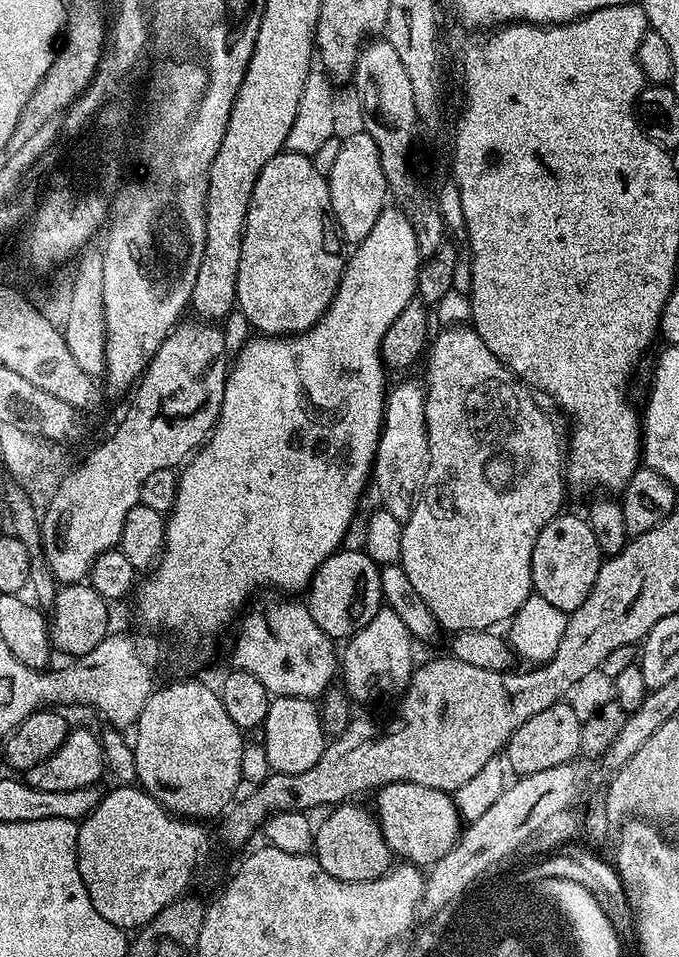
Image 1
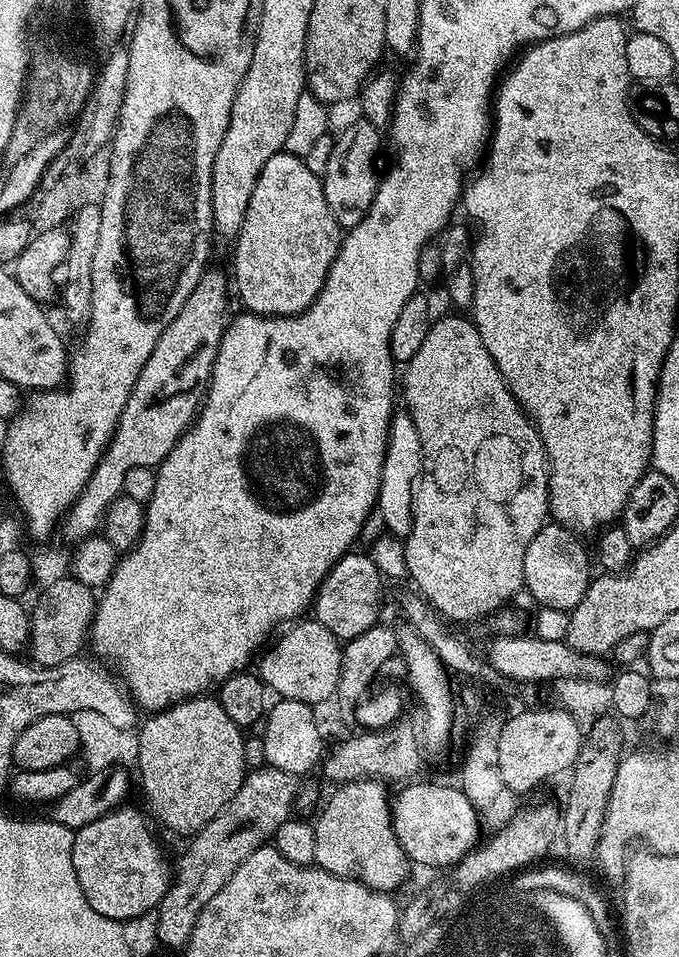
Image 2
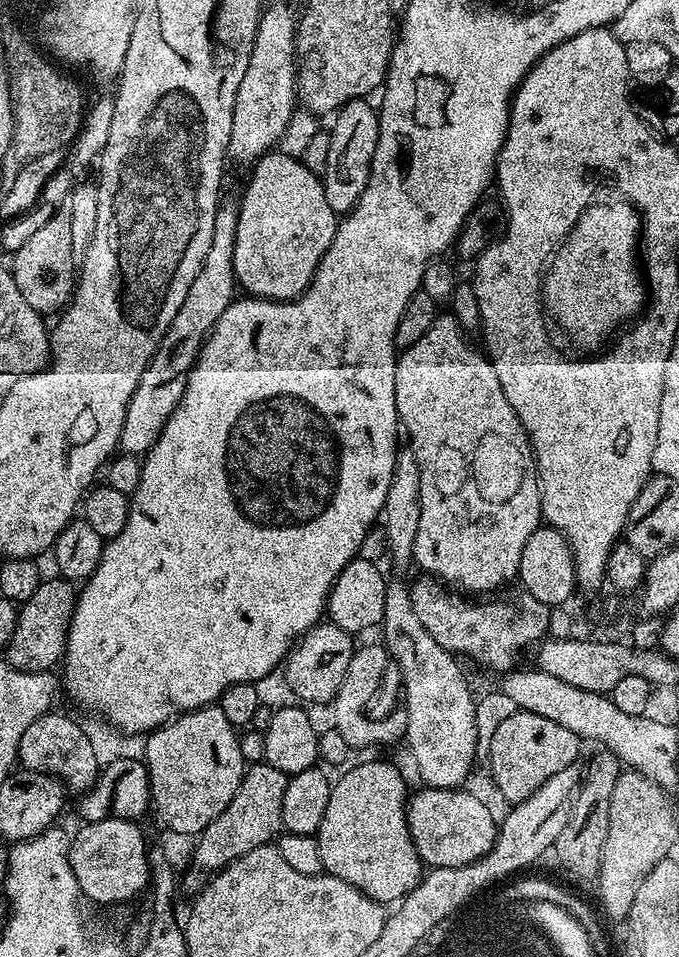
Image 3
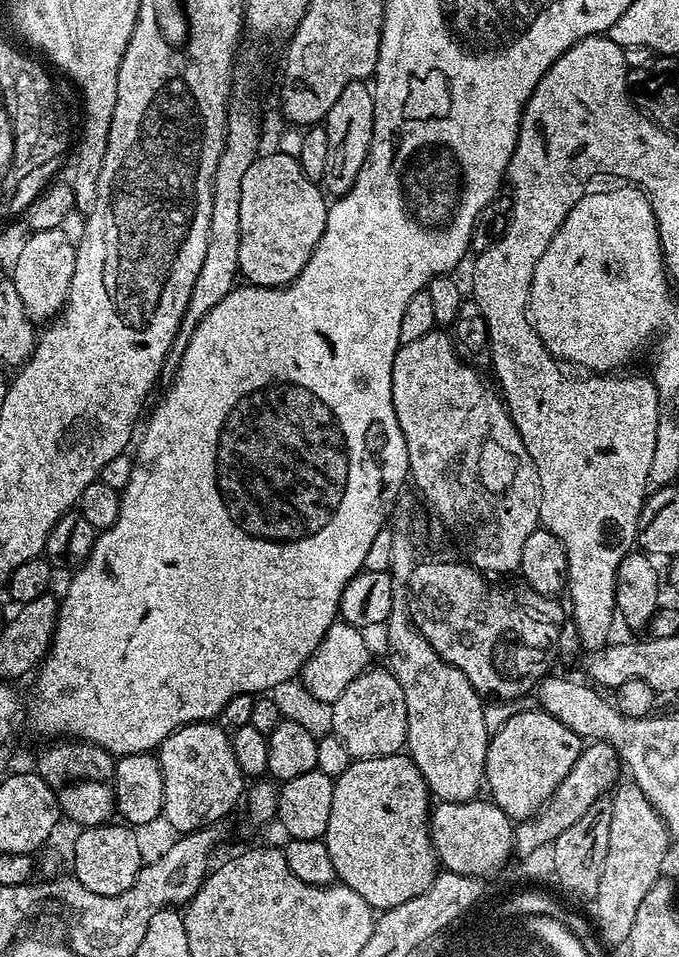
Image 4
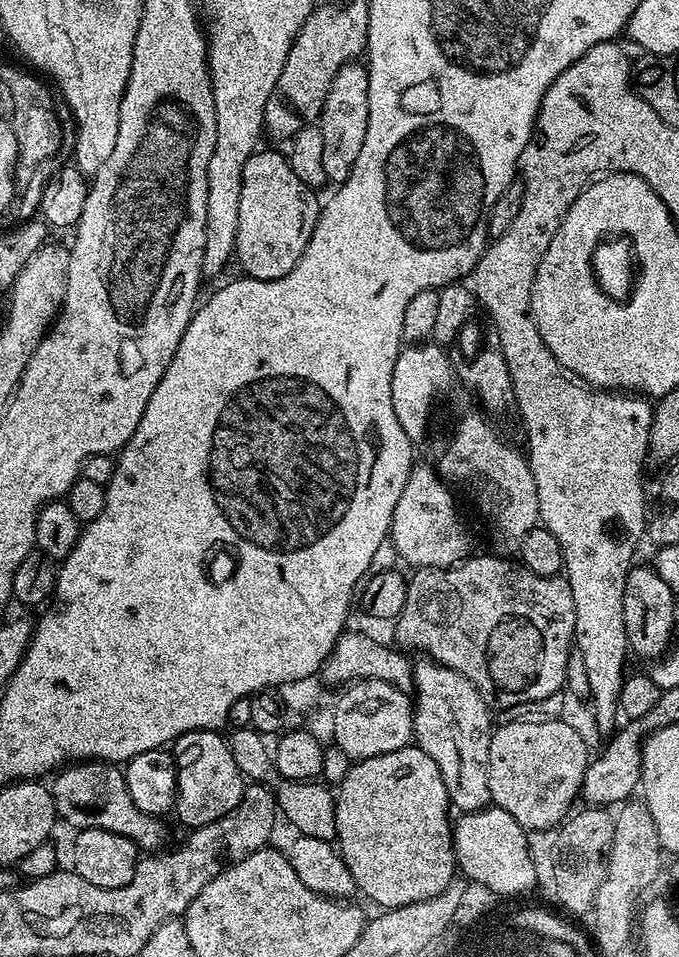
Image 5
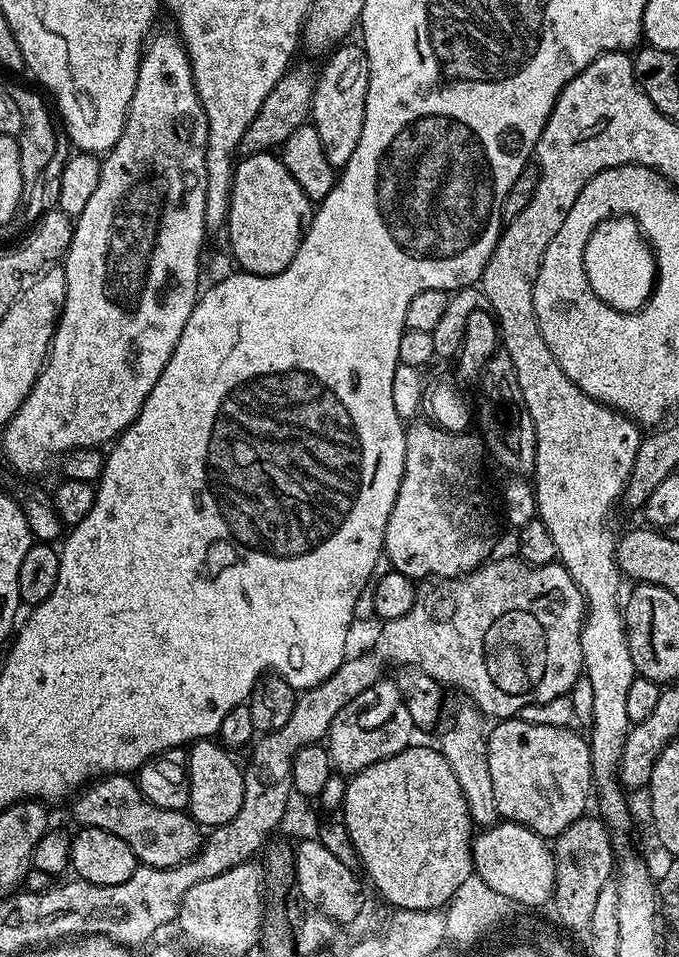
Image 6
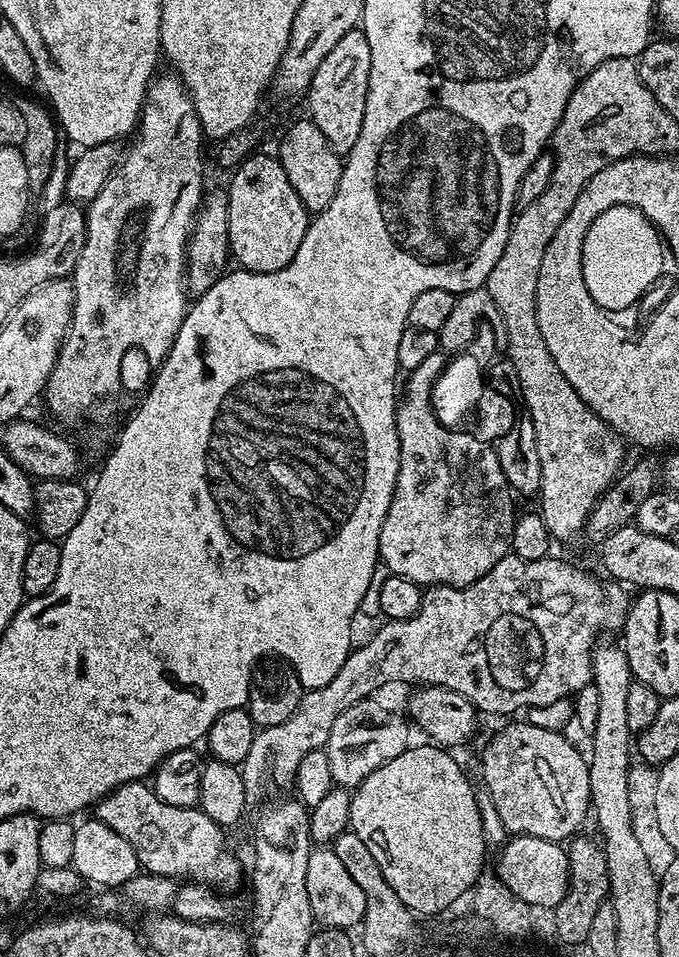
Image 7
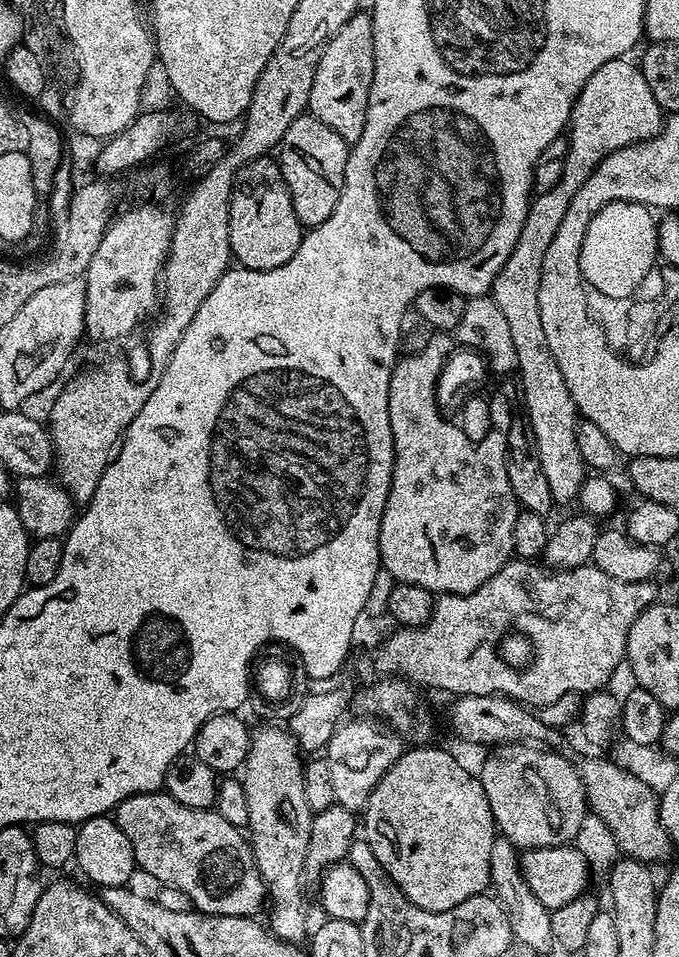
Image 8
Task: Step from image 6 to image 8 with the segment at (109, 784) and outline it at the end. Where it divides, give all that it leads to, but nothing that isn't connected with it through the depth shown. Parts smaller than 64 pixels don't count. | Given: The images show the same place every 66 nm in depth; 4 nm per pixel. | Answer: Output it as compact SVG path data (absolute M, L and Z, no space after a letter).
M147 792L126 798L114 810L114 819L122 834L130 838L134 850L137 869L157 880L157 885L174 890L182 890L190 898L193 909L206 915L228 915L255 917L260 907L266 904L266 889L258 874L256 859L252 856L252 845L241 829L230 826L222 818L207 808L191 808L174 802L167 792Z

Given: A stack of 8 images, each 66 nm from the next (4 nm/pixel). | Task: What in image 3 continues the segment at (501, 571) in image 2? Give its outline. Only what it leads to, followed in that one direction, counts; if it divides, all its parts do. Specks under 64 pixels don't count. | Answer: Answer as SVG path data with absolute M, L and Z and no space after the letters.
M451 314L437 315L434 326L414 342L414 346L403 349L396 357L396 373L394 374L394 402L399 423L408 431L410 451L418 462L420 471L420 513L418 514L418 538L414 540L412 559L415 567L421 568L421 573L431 574L435 579L451 586L456 590L469 588L472 592L488 594L491 588L500 588L517 579L522 562L522 549L534 534L536 528L541 527L540 514L540 474L536 471L536 455L532 452L532 443L528 441L526 430L514 414L514 406L506 402L506 394L502 394L502 382L498 382L498 374L494 374L494 366L488 361L487 355L479 347L471 348L466 335L455 316Z

